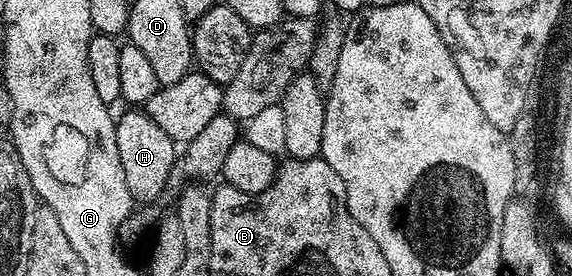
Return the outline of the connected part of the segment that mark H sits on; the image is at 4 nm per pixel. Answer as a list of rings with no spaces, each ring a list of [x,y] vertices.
[[[124,110],[116,120],[118,158],[122,158],[122,170],[126,173],[126,186],[133,201],[154,200],[168,184],[168,178],[178,162],[178,145],[175,140],[143,110]]]

